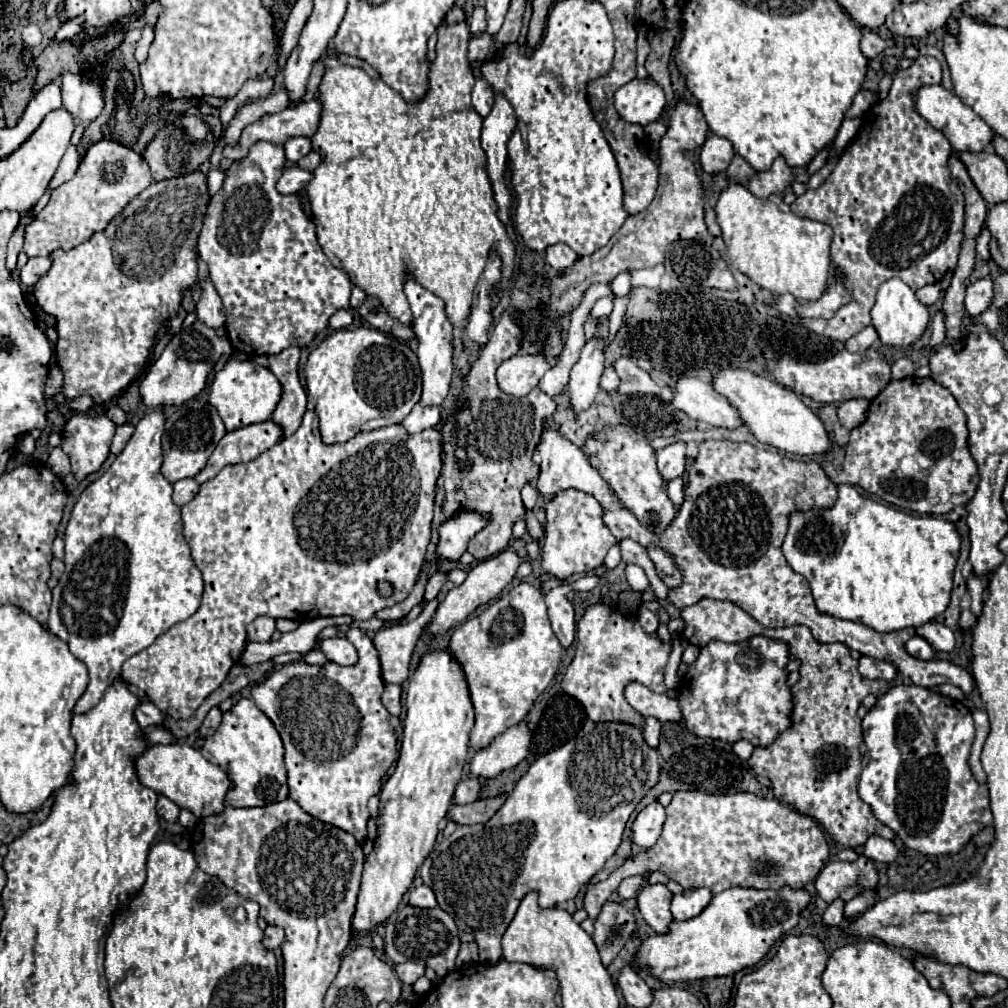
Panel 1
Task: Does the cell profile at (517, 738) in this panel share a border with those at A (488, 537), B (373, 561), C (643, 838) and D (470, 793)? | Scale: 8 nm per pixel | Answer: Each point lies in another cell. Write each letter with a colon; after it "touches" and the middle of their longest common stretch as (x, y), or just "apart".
A: apart
B: apart
C: apart
D: touches (475, 776)

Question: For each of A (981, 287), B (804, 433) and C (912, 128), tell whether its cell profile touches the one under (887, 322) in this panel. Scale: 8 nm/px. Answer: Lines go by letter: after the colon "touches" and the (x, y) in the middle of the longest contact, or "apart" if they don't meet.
A: apart
B: apart
C: touches (880, 285)

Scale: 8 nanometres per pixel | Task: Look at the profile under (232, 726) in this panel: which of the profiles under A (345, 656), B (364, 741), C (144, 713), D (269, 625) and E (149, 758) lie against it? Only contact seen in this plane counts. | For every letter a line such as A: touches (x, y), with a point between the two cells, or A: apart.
A: apart
B: touches (281, 741)
C: apart
D: apart
E: touches (222, 770)

